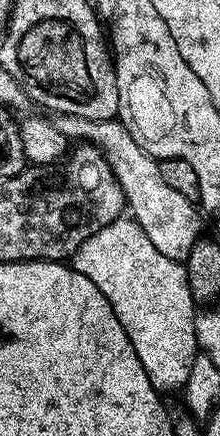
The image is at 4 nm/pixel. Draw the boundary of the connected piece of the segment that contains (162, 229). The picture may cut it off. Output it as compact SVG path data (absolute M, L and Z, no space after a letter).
M61 115L56 118L55 124L68 139L77 143L88 142L101 150L107 163L110 164L115 179L121 184L122 191L125 193L128 212L133 212L130 213L132 220L137 221L139 227L143 227L147 239L155 243L160 253L178 262L184 262L191 249L195 247L195 243L202 240L203 213L190 198L179 195L175 187L167 187L157 158L147 155L147 151L143 151L139 143L131 139L127 127L123 127L123 123L116 119L92 121L82 117Z

